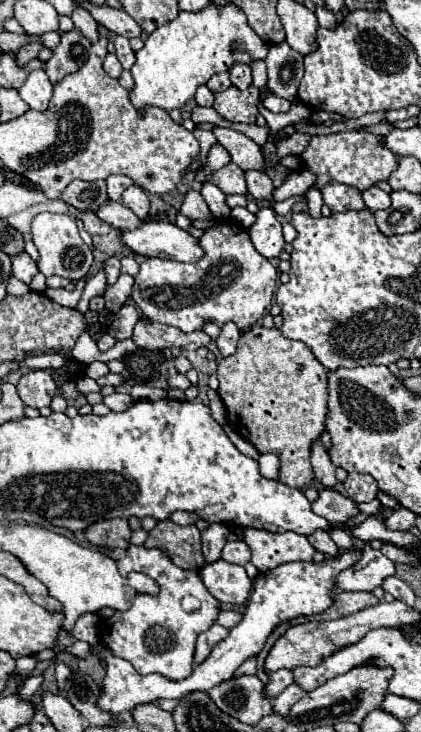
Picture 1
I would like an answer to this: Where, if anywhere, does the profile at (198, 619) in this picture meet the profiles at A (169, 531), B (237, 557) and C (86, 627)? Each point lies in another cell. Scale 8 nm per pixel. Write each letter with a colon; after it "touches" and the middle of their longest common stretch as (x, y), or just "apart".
A: touches (169, 558)
B: apart
C: touches (99, 631)

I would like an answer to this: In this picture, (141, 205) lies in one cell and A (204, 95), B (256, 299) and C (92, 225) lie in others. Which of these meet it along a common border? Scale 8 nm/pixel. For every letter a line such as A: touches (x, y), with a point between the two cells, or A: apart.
A: apart
B: apart
C: apart

